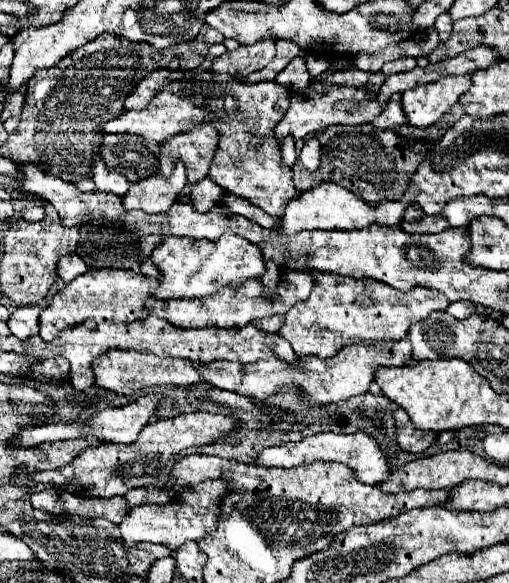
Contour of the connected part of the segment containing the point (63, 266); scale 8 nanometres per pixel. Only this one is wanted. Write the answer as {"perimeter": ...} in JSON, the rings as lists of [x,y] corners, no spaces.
{"perimeter":[[[76,254],[64,256],[64,258],[60,258],[60,262],[58,262],[58,274],[60,274],[60,278],[62,278],[64,282],[72,282],[76,276],[80,276],[80,274],[84,274],[84,272],[88,272],[88,266],[86,266]]]}

